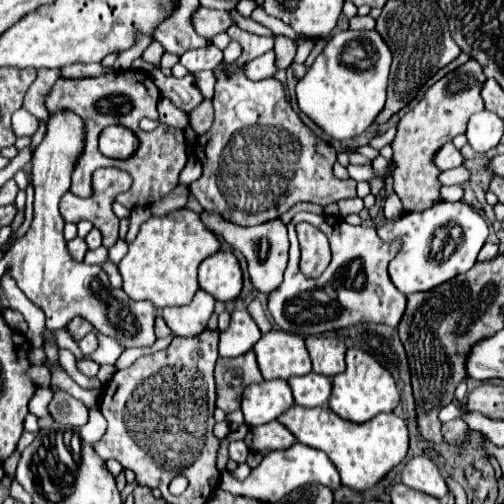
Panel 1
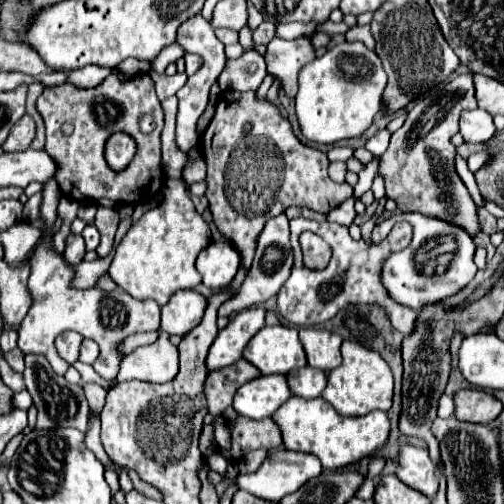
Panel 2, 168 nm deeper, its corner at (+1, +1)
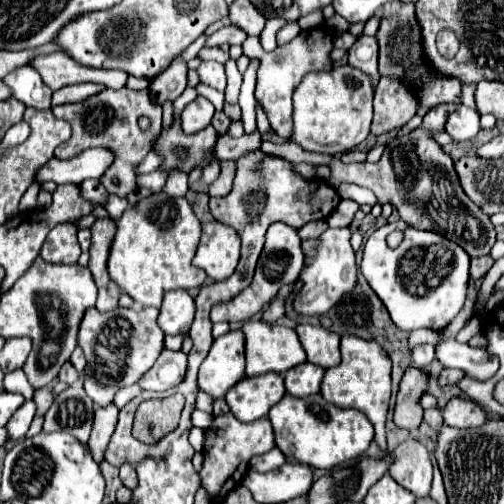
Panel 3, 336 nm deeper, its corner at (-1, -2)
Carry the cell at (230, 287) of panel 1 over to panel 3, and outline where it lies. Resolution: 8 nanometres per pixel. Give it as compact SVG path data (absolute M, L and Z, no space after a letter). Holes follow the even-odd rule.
M217 220L201 222L201 240L193 264L203 268L213 280L227 280L239 262L241 238L231 226L225 226Z

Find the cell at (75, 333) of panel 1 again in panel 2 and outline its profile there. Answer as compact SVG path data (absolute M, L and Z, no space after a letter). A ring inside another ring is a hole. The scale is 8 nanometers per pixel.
M65 331L55 339L55 347L59 351L59 355L67 361L73 363L79 357L79 345L83 341L83 335L79 335L77 331Z

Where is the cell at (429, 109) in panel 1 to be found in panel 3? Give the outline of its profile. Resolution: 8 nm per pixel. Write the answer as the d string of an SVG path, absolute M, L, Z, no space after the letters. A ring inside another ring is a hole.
M439 104L437 108L433 108L419 128L415 128L411 134L405 134L403 138L391 140L385 146L381 160L375 164L343 164L337 156L327 158L327 164L331 168L327 184L331 188L337 188L341 182L351 182L369 188L381 204L389 202L391 206L395 206L407 226L443 234L447 240L459 244L471 258L477 258L487 256L493 248L495 228L487 214L483 214L479 206L475 206L467 198L467 194L463 194L453 168L453 160L441 150L437 142L429 138L431 130L443 130L443 120L447 120L447 114L451 114L451 110L455 108L455 104Z

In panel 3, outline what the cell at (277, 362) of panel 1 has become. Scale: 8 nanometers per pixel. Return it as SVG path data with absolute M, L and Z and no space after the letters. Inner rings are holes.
M257 318L247 320L239 328L245 336L245 356L247 356L247 376L259 376L267 372L285 372L297 364L303 364L307 360L305 350L297 338L297 332L287 326L277 326L277 324L267 324Z

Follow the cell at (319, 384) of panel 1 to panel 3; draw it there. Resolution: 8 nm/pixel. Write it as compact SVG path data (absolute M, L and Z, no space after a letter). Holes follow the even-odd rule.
M303 362L285 372L285 388L291 396L297 396L297 398L317 394L323 374L325 374L323 368L311 364L311 362Z

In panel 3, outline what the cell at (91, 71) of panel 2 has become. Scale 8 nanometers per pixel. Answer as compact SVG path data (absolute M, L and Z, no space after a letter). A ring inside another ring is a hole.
M79 84L79 86L67 86L63 90L57 90L53 92L53 98L51 98L51 108L53 106L59 106L59 104L69 104L69 102L83 102L87 100L89 96L101 92L105 86L95 86L95 84Z

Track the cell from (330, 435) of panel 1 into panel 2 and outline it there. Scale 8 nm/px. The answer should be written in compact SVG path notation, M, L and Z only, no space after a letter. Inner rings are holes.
M291 397L273 413L273 421L281 427L283 445L293 451L313 453L321 459L325 469L341 469L363 457L377 455L389 439L389 417L385 411L373 411L363 417L341 417L325 399L297 399Z

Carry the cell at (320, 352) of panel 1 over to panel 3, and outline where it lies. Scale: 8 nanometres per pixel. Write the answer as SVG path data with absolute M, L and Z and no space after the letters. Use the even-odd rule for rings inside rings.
M299 324L295 328L305 352L307 360L311 364L317 364L321 368L331 368L341 362L339 356L339 334L325 330L323 326L311 326L311 324Z

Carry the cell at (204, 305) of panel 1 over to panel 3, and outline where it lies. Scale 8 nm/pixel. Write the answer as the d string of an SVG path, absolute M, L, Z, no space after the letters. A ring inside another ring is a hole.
M171 290L165 294L157 324L165 334L187 334L195 316L195 300L187 290Z

